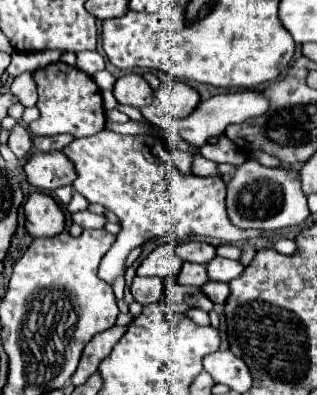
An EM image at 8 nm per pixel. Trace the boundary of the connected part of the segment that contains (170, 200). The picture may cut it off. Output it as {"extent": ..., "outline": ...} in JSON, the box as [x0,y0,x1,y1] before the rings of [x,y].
{"extent":[63,128,257,284],"outline":[[[105,128],[95,136],[77,138],[63,148],[77,170],[73,188],[89,202],[103,204],[119,218],[121,230],[99,266],[99,278],[109,284],[123,272],[127,254],[151,238],[169,236],[183,240],[189,236],[213,236],[225,244],[243,244],[249,238],[257,238],[257,230],[241,230],[229,222],[221,176],[199,178],[181,174],[173,164],[152,154],[147,145],[153,145],[154,141],[150,135],[115,134]]]}

